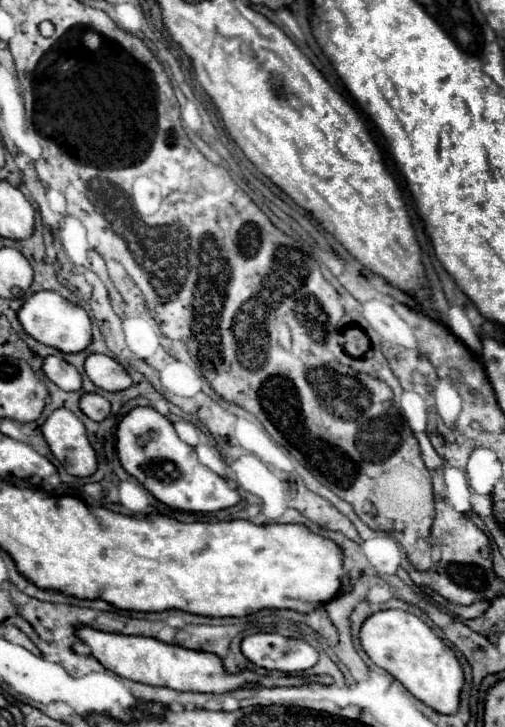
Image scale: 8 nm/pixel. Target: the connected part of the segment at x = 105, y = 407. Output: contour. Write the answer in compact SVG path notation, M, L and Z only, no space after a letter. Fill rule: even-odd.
M83 393L83 397L79 399L79 407L93 421L105 419L109 409L111 409L109 401L105 397L101 397L99 393Z

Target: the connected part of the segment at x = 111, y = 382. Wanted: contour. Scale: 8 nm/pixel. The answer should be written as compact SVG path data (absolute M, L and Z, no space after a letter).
M91 353L85 359L85 373L97 387L105 391L123 391L133 383L123 365L101 353Z

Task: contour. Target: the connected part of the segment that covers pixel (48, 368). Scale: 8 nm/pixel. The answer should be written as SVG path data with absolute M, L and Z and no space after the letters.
M47 355L43 359L43 373L63 391L77 391L81 389L81 375L77 373L77 369L67 363L63 357L57 355Z

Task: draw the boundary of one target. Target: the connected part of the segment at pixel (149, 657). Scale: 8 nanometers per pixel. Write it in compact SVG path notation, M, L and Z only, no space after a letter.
M89 627L77 629L79 639L89 645L91 655L109 671L147 685L163 685L177 691L201 691L201 693L225 693L231 689L237 689L245 683L257 683L265 687L275 685L301 685L303 677L284 675L281 677L261 677L251 671L241 671L235 675L225 673L221 659L211 653L195 653L191 649L179 649L177 645L163 645L161 641L155 641L151 637L123 637L119 633L103 633Z

